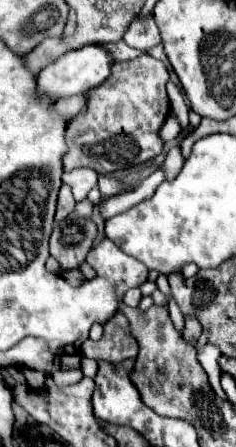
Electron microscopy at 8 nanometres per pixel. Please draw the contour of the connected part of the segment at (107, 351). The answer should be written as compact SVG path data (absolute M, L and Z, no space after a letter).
M115 313L103 325L103 337L99 341L87 339L81 347L85 357L105 359L105 361L123 361L137 355L137 341L129 331L129 321L123 313Z

